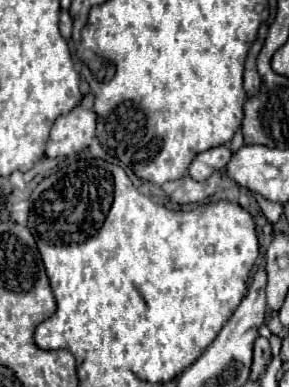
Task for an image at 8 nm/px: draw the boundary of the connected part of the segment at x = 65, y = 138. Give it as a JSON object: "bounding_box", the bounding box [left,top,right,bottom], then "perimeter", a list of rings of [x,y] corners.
{"bounding_box":[45,93,95,157],"perimeter":[[[87,93],[77,107],[53,122],[45,151],[47,157],[67,157],[87,149],[95,137],[95,119],[93,95]]]}

